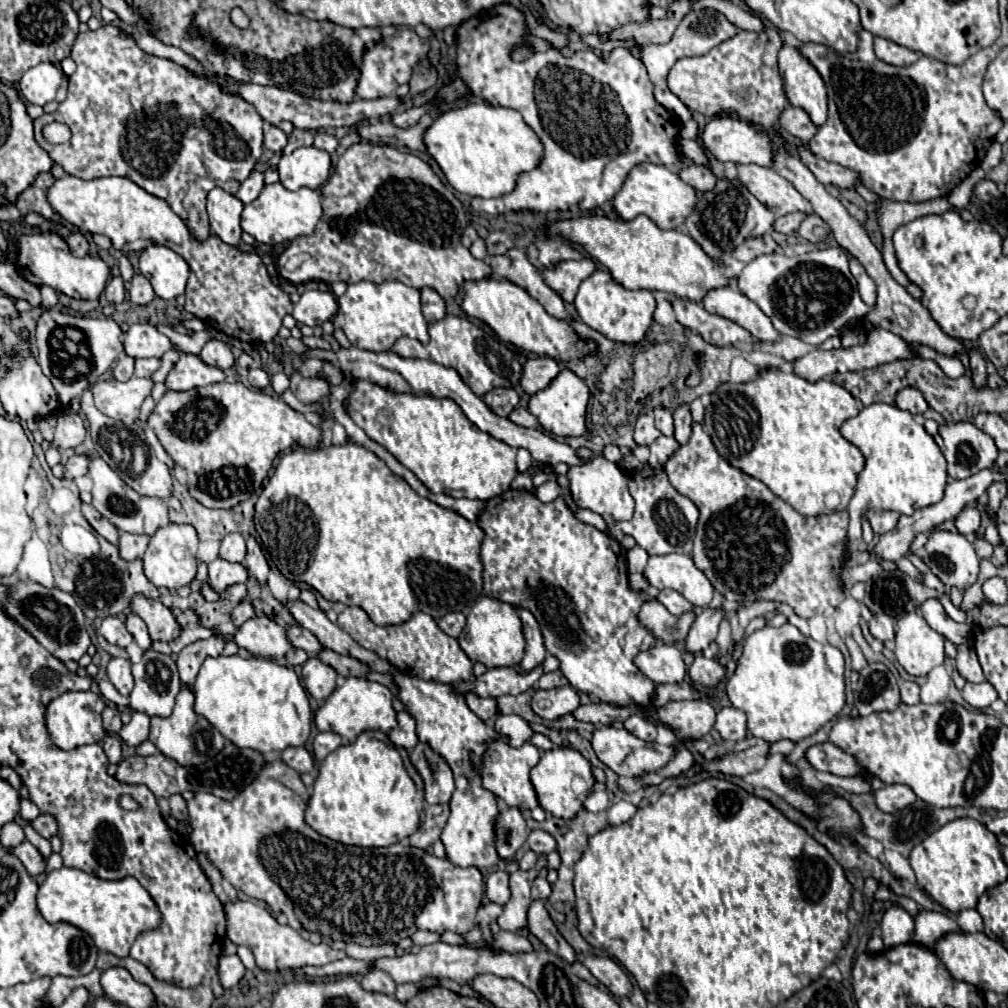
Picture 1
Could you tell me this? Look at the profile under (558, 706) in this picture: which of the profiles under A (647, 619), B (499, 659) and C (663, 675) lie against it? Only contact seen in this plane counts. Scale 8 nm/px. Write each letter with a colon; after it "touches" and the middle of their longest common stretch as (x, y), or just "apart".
A: apart
B: apart
C: apart

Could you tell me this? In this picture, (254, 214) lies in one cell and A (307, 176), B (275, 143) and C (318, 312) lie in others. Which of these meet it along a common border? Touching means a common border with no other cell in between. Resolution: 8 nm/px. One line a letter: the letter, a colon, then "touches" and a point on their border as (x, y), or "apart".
A: touches (296, 189)
B: apart
C: apart

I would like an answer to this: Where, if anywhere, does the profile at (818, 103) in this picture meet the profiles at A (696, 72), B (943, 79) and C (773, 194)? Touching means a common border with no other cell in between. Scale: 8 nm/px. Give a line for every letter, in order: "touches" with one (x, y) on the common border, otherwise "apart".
A: touches (781, 76)
B: touches (823, 81)
C: apart

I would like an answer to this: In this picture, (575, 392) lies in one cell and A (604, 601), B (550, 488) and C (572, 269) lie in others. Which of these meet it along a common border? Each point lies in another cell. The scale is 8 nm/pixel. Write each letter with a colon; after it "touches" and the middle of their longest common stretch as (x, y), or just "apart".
A: apart
B: apart
C: apart

